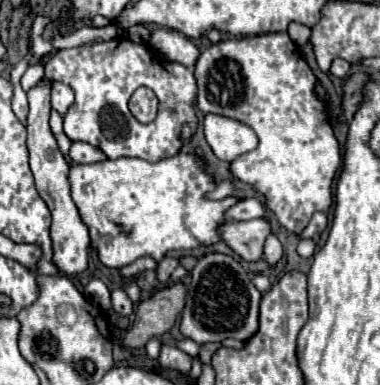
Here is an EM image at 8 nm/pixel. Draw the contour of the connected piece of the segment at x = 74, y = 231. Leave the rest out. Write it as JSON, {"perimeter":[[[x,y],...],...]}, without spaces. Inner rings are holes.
{"perimeter":[[[38,80],[34,88],[28,90],[28,102],[30,102],[30,114],[28,114],[28,138],[26,138],[26,148],[30,156],[30,170],[36,180],[38,194],[42,200],[48,204],[50,214],[52,214],[52,242],[54,242],[54,264],[58,266],[60,272],[64,274],[80,274],[88,266],[88,246],[90,246],[90,236],[88,228],[80,220],[78,208],[70,198],[70,184],[68,184],[68,162],[64,154],[60,152],[56,138],[50,132],[50,94],[52,94],[52,80]]]}

